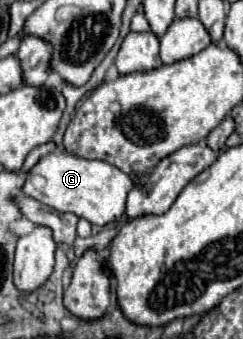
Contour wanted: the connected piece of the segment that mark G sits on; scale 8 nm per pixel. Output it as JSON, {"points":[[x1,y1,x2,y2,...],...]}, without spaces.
{"points":[[66,150,42,156,28,172,22,194,30,196,58,212,72,212,84,216,90,224,106,226,120,220,126,206,126,194,132,188,132,176,120,172,116,166,102,160,86,160]]}

